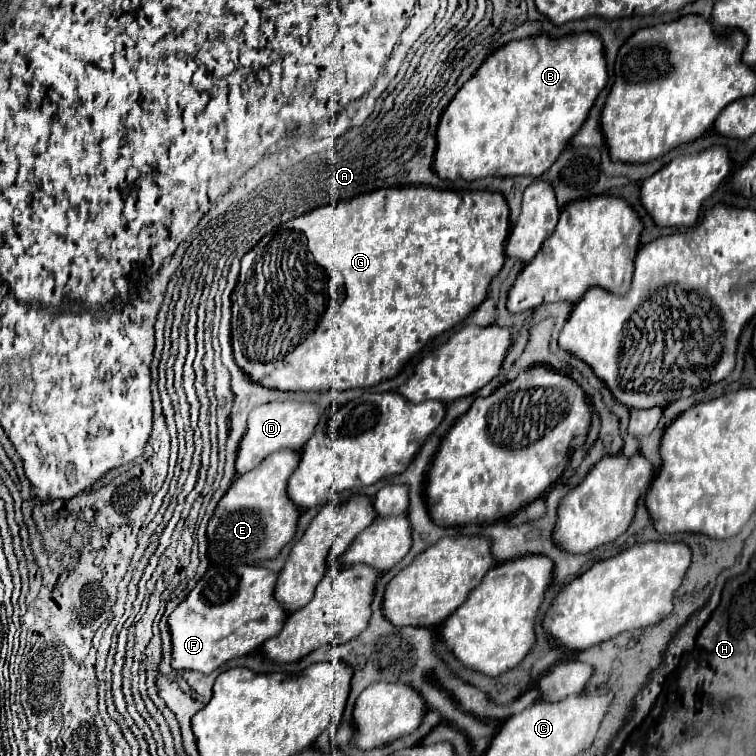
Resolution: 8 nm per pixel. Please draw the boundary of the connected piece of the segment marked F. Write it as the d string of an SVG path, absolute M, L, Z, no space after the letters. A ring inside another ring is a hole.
M210 565L204 579L192 589L192 593L174 609L170 615L170 633L172 633L172 665L174 669L190 669L198 673L212 673L222 663L248 655L270 637L276 637L288 617L288 611L282 603L274 599L278 575L266 567L254 565Z

